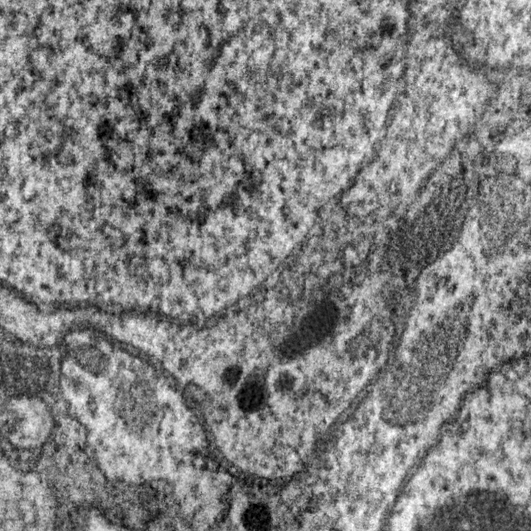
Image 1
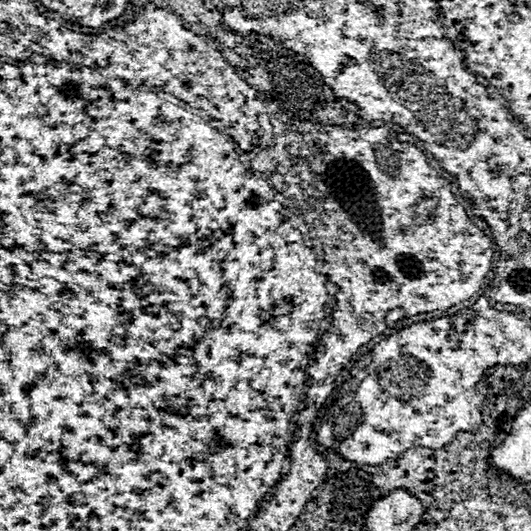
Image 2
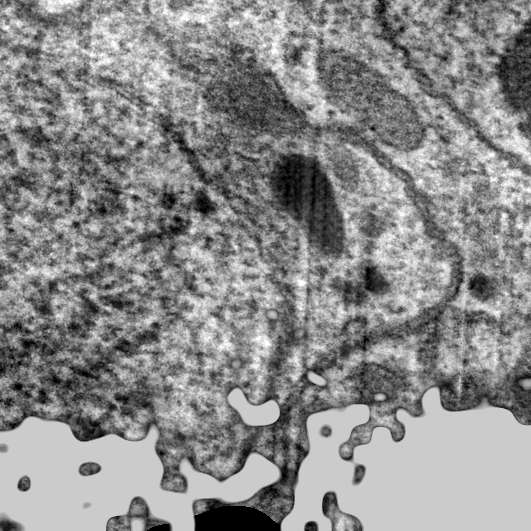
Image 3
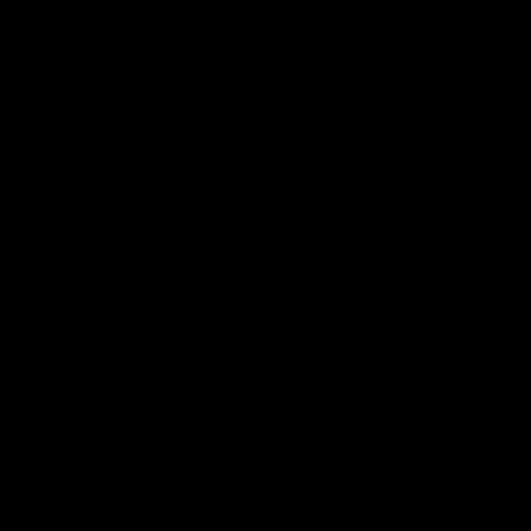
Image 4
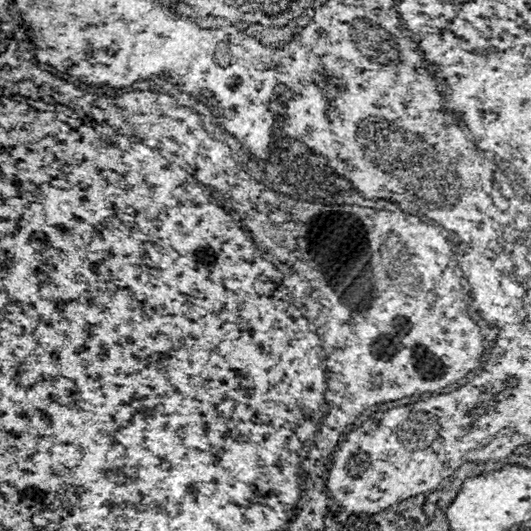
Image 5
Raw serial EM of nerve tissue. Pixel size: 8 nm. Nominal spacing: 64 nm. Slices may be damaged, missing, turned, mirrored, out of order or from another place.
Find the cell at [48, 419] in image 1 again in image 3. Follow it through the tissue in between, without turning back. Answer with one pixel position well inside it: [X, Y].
[343, 524]

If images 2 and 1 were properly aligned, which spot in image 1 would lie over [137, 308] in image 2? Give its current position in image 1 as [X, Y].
[178, 134]

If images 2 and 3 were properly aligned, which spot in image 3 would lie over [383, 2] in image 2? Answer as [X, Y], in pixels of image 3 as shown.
[327, 0]

